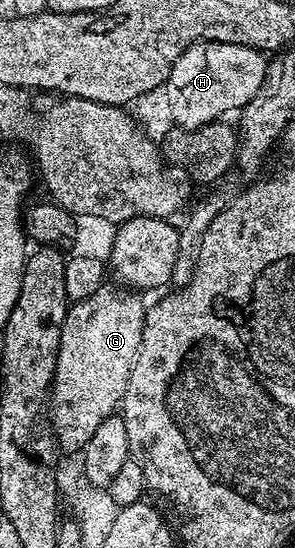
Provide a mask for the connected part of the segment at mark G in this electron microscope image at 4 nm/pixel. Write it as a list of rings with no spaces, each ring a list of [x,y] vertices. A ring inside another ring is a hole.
[[[105,285],[98,289],[98,293],[69,306],[62,325],[58,365],[54,369],[50,395],[50,427],[63,450],[64,447],[68,451],[76,452],[83,449],[90,437],[94,437],[94,429],[98,429],[98,425],[102,425],[102,421],[123,404],[126,385],[130,381],[130,369],[144,340],[142,329],[146,303],[139,298],[143,299],[131,290]]]

